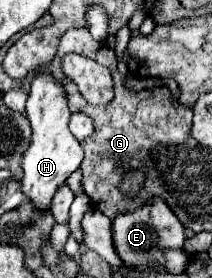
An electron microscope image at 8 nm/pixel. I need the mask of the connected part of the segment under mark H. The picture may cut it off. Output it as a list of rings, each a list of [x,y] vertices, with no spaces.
[[[39,74],[33,84],[27,98],[27,116],[33,128],[31,144],[27,152],[23,154],[23,180],[21,190],[27,194],[27,198],[33,202],[33,206],[39,212],[47,212],[51,206],[51,198],[55,190],[81,166],[83,162],[83,148],[75,140],[75,136],[69,132],[69,108],[63,88],[53,80],[49,74]]]

